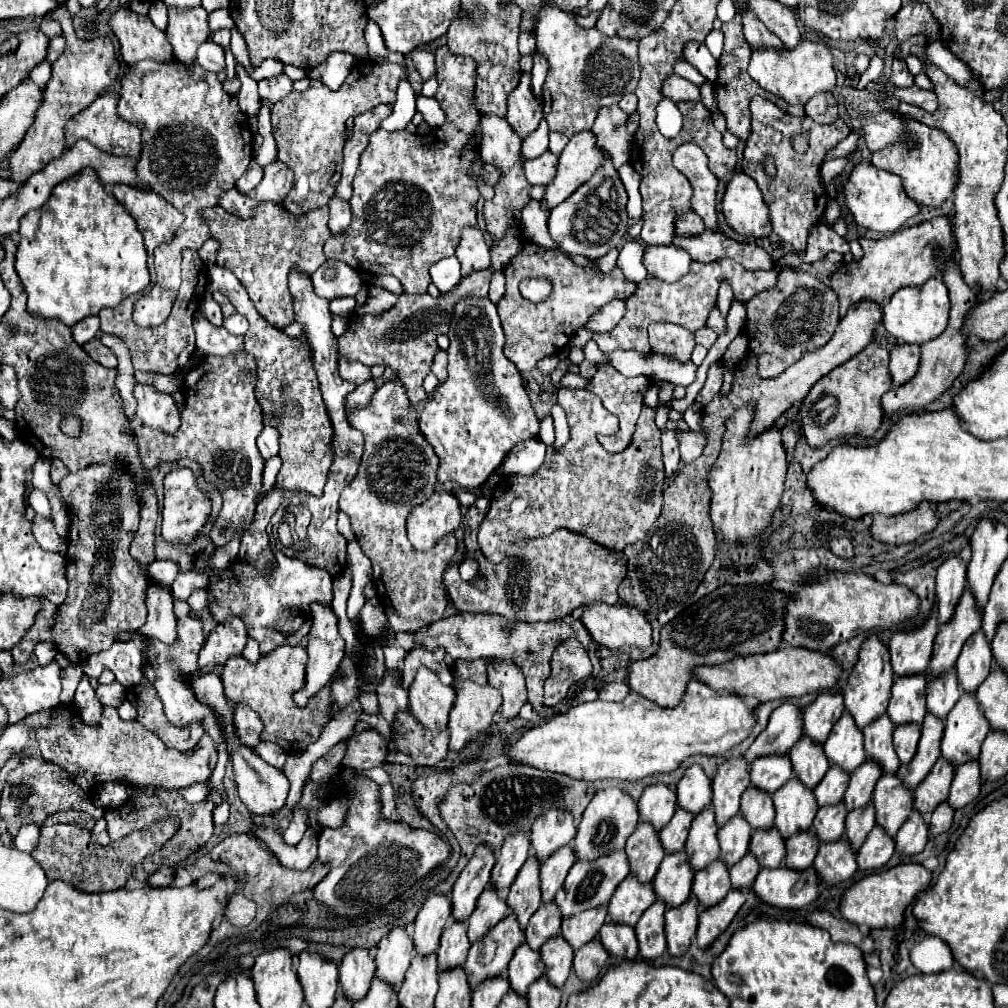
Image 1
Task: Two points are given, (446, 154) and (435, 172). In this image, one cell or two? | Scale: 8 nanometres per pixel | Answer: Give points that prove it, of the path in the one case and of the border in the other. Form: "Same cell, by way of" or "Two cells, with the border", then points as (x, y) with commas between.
Same cell, by way of (441, 174)

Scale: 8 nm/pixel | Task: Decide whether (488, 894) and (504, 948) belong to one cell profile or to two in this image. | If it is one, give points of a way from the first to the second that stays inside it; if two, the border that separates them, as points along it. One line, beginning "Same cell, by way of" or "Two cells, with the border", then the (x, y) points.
Two cells, with the border (471, 944), (485, 938), (492, 930), (492, 927), (497, 925), (508, 914), (509, 910)

